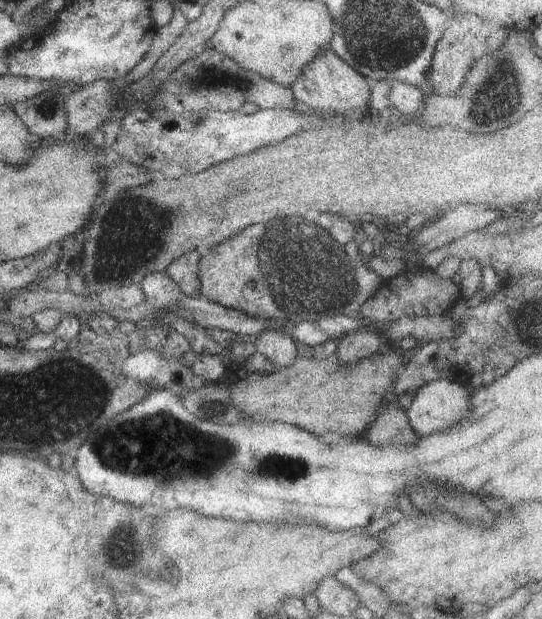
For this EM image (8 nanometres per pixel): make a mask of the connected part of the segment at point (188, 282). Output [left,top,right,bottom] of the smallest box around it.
[166,251,202,297]

